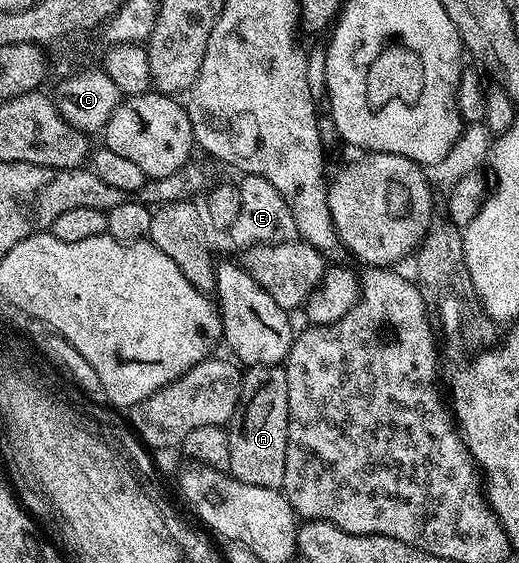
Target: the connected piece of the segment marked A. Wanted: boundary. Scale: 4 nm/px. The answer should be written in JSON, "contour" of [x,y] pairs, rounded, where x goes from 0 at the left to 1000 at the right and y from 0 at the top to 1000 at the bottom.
{"contour":[[[543,648],[484,652],[468,664],[459,723],[439,758],[443,774],[441,842],[478,861],[541,867],[555,805],[555,670]]]}

